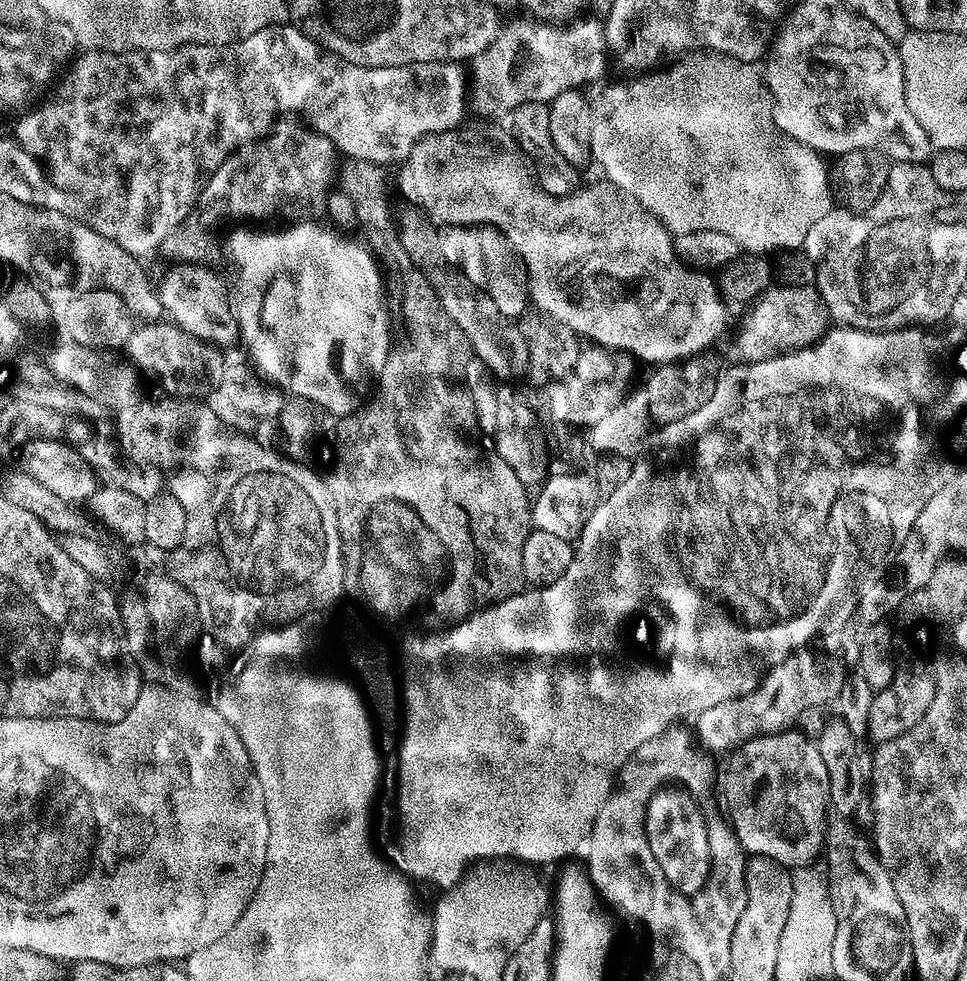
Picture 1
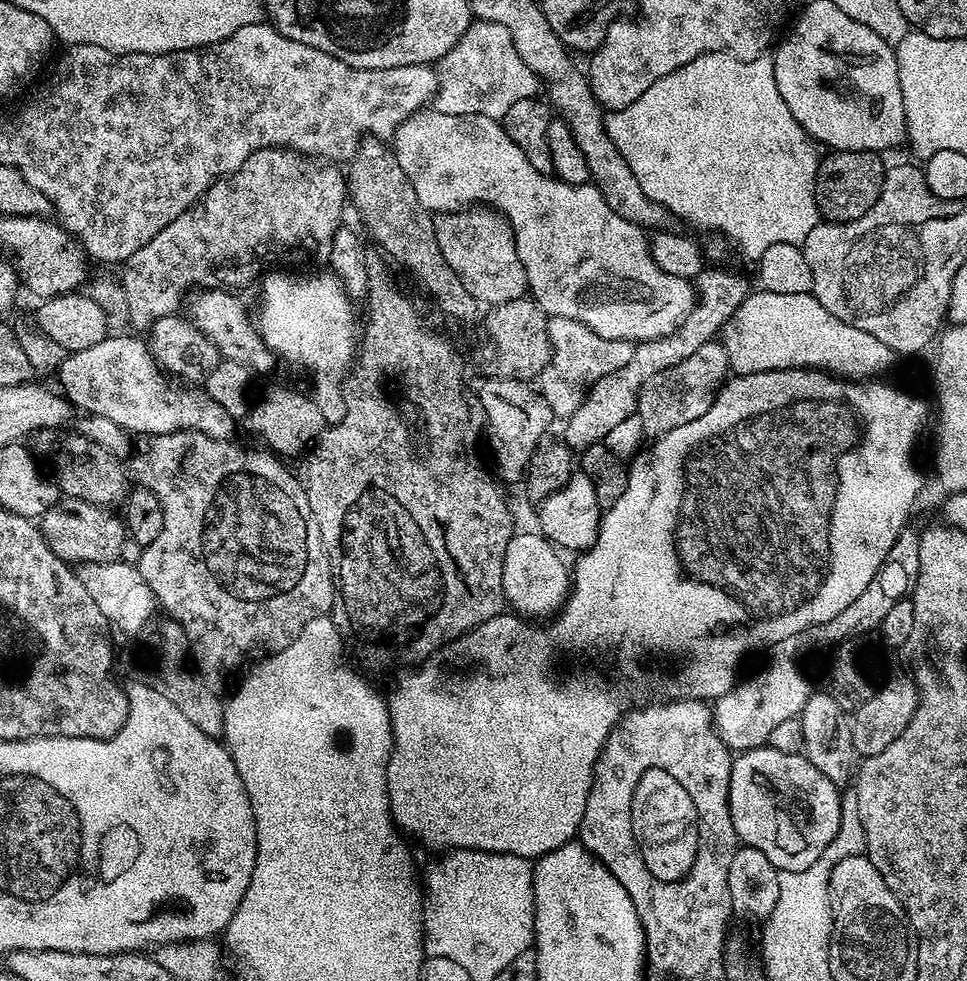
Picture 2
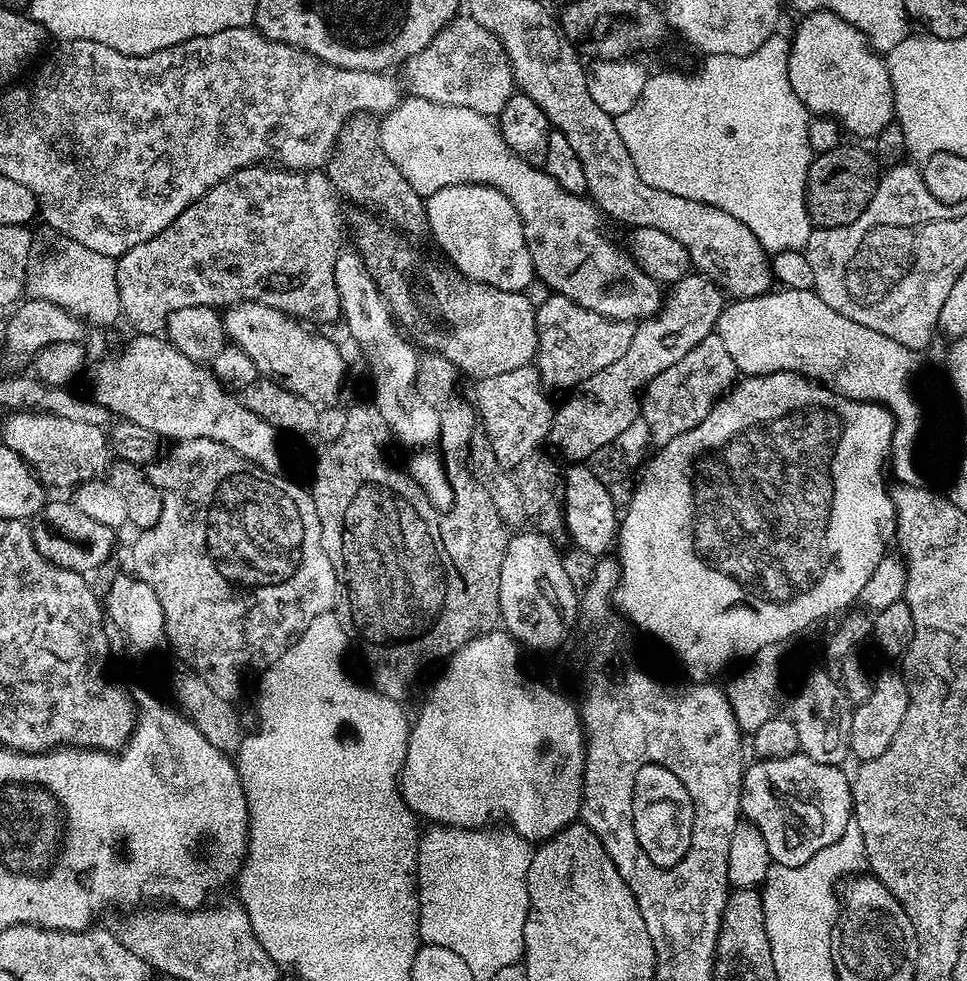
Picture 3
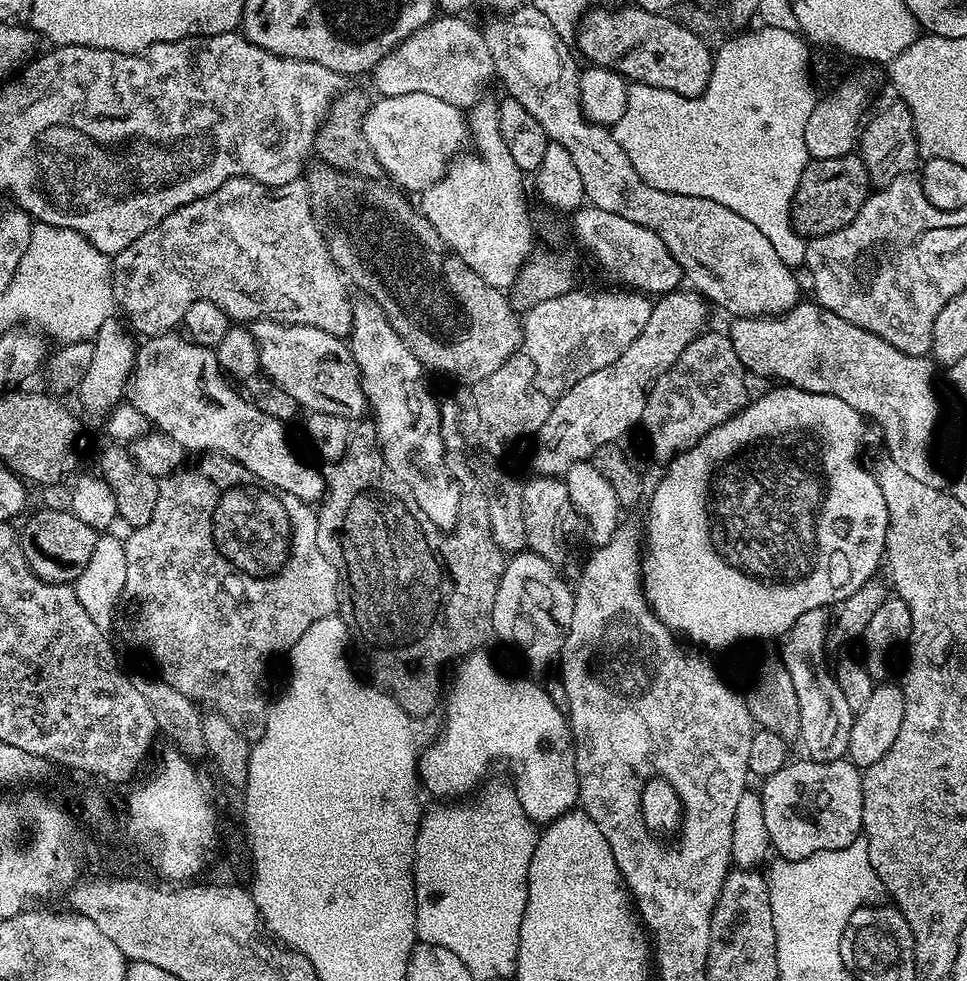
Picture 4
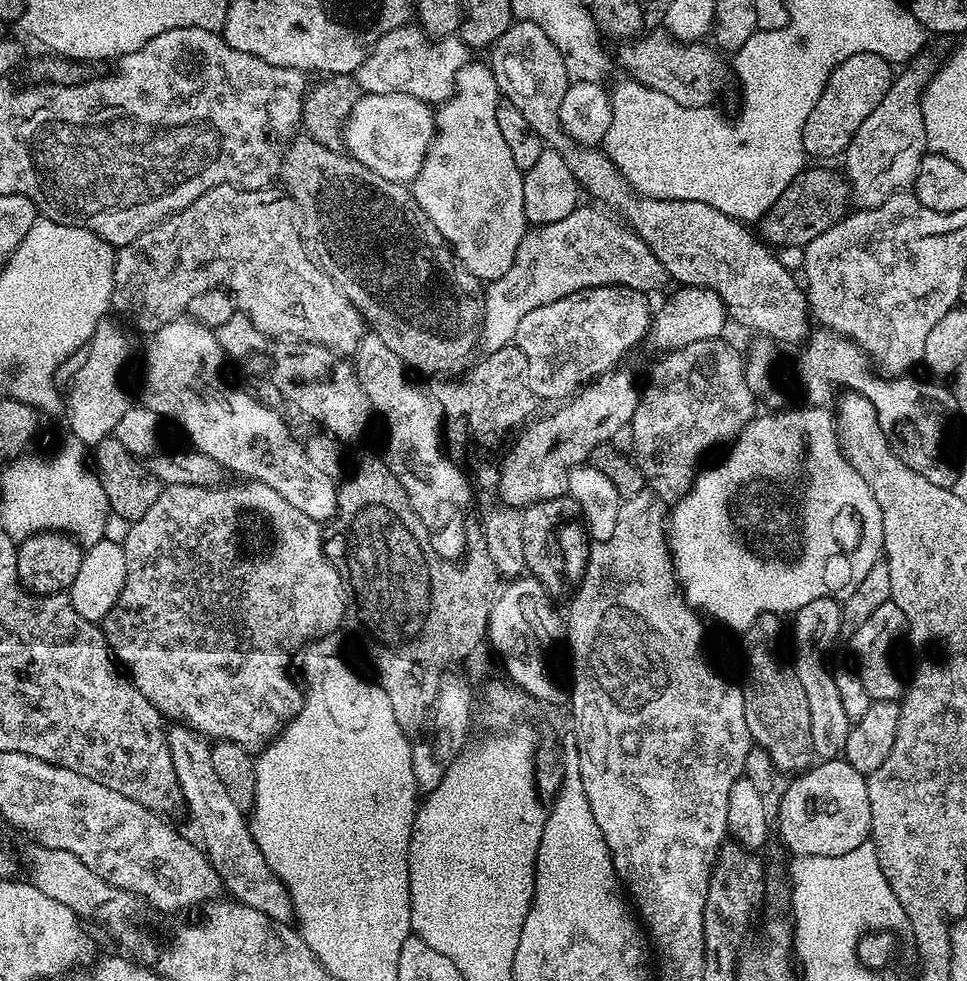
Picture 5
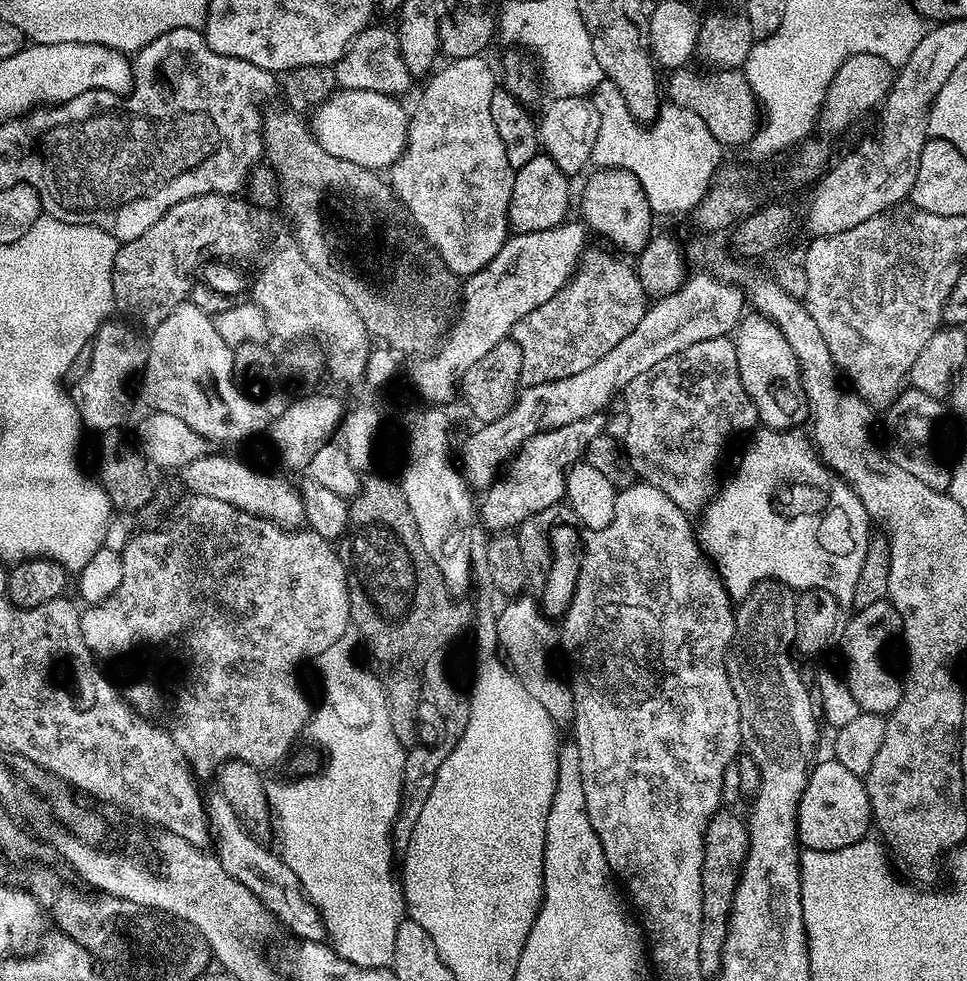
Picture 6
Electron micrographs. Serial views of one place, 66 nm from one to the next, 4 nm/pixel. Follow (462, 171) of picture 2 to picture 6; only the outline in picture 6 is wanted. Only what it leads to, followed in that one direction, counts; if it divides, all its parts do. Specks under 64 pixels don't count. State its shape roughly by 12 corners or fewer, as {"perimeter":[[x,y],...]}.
{"perimeter":[[337,90],[310,131],[334,158],[391,169],[409,113],[387,92]]}

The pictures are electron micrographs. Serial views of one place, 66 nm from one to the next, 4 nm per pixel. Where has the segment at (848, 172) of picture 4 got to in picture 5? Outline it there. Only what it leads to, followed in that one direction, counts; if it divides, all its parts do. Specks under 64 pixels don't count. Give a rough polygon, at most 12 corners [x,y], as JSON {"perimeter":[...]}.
{"perimeter":[[808,166],[782,190],[758,232],[804,248],[843,220],[847,179]]}

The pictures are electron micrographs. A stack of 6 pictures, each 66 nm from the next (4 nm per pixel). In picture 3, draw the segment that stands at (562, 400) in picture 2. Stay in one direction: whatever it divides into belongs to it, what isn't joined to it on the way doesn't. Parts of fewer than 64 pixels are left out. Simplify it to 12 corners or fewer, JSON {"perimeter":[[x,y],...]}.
{"perimeter":[[552,294],[534,367],[575,389],[630,350],[635,323]]}

